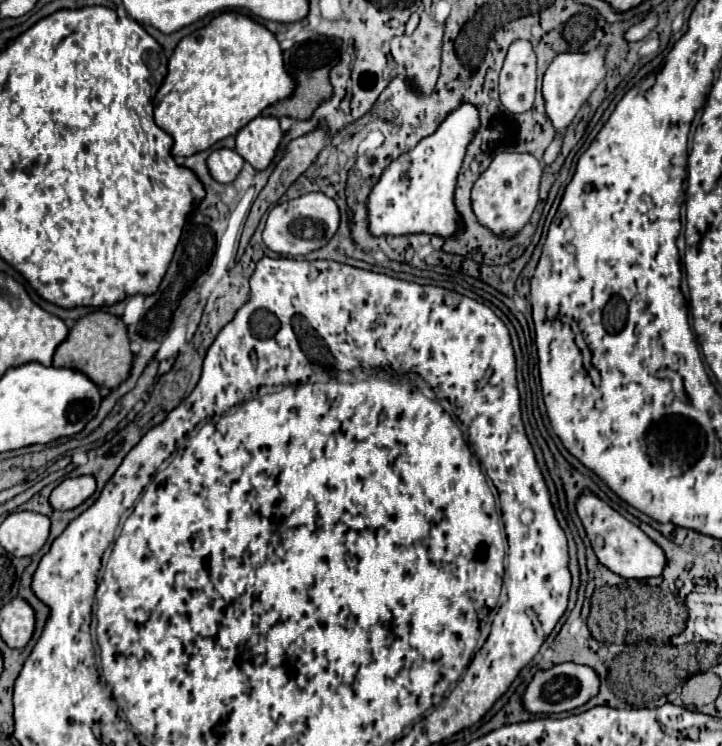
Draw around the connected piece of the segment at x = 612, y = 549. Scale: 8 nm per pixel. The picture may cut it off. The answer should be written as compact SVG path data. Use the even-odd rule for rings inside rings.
M584 490L576 500L576 512L586 528L590 544L608 570L620 574L622 578L648 578L658 576L664 568L664 552L656 542L652 542L638 526L628 522L616 510L612 510L606 502L602 502L596 494Z

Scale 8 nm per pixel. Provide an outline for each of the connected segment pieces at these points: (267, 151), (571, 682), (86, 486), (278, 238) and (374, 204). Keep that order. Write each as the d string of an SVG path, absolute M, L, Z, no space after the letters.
M258 116L236 134L236 152L256 170L266 170L284 138L278 118Z
M564 662L556 664L548 670L540 670L534 674L530 684L526 686L522 694L522 706L530 714L558 714L566 710L574 710L582 704L586 704L592 696L598 694L598 676L592 668L574 664L574 662Z
M94 476L66 478L50 494L50 504L54 510L72 510L80 506L84 500L88 500L94 492L96 492Z
M312 192L274 206L272 212L268 214L262 238L264 244L278 254L304 256L316 248L326 246L328 240L336 234L338 226L340 226L340 210L336 202L322 192Z
M462 104L446 116L440 128L420 140L416 148L394 160L368 196L370 232L374 236L402 236L402 234L432 234L452 238L464 222L454 204L456 176L466 154L466 146L478 128L478 110L472 104Z

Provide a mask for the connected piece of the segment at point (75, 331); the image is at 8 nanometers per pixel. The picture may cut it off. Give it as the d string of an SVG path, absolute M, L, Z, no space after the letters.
M102 310L80 318L70 330L68 338L58 346L54 354L54 366L78 370L88 378L92 378L98 386L106 386L110 390L118 388L130 376L132 360L134 360L134 354L130 350L126 324L122 322L122 318Z

